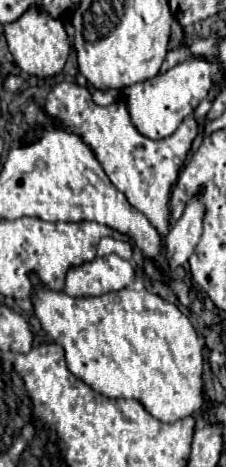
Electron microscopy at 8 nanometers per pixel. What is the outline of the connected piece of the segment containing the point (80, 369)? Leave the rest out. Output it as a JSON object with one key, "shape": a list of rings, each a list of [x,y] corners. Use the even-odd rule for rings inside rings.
{"shape":[[[33,273],[29,277],[31,277],[31,283],[33,283],[33,291],[35,291],[35,295],[33,295],[33,311],[35,311],[37,319],[41,321],[41,327],[43,327],[48,339],[59,343],[63,347],[67,367],[77,379],[85,381],[89,387],[93,387],[97,393],[101,393],[105,397],[111,397],[111,399],[137,399],[137,401],[143,403],[143,407],[153,417],[157,417],[157,419],[161,419],[165,423],[173,423],[173,421],[183,419],[187,415],[199,415],[201,403],[203,403],[203,395],[201,395],[201,389],[203,389],[203,379],[201,379],[203,377],[203,339],[195,333],[195,329],[189,323],[189,319],[175,305],[163,301],[161,297],[157,297],[157,295],[153,295],[153,293],[149,293],[145,289],[137,291],[137,289],[129,289],[129,287],[125,287],[121,291],[105,293],[105,295],[99,295],[99,297],[73,297],[73,295],[69,295],[65,291],[49,291],[47,287],[41,287],[41,283],[37,281],[37,277]]]}

